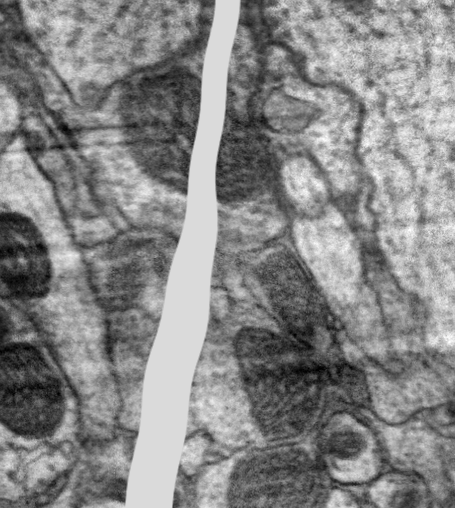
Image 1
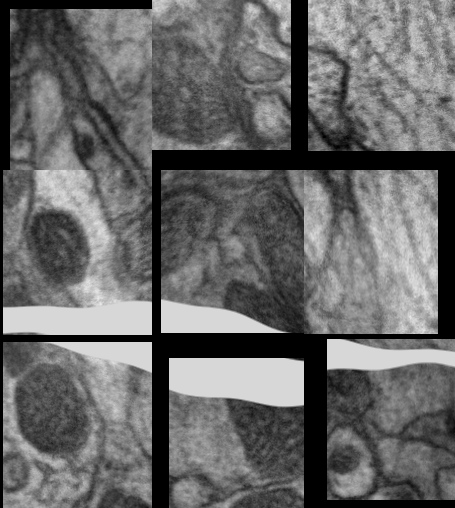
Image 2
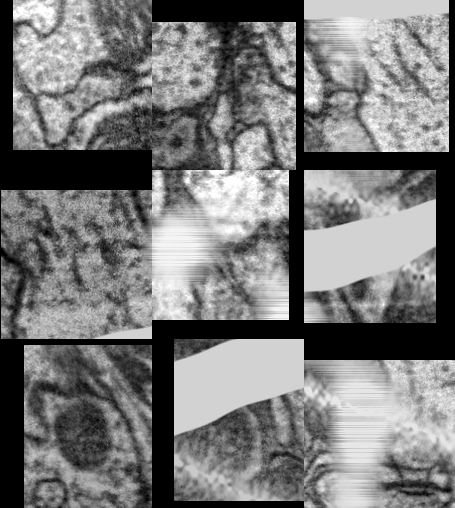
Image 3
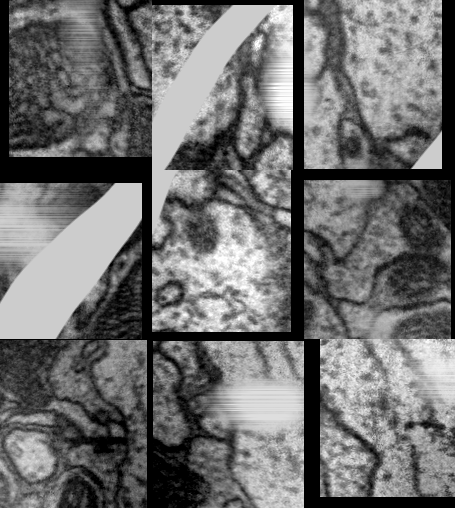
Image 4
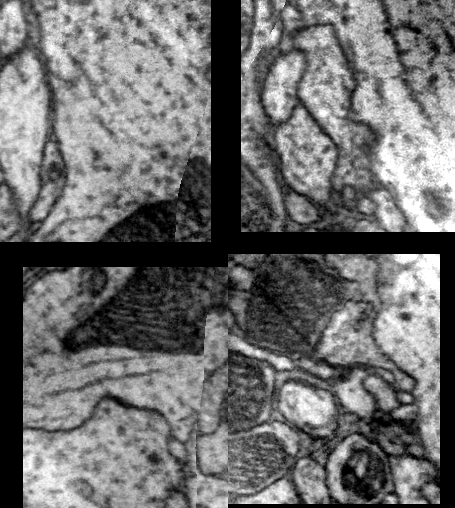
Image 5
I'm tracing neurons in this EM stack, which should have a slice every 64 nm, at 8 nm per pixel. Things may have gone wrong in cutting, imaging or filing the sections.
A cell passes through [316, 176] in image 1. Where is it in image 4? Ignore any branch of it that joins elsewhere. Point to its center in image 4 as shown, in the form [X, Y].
[275, 169]

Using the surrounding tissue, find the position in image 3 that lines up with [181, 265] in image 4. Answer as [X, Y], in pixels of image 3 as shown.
[60, 467]

